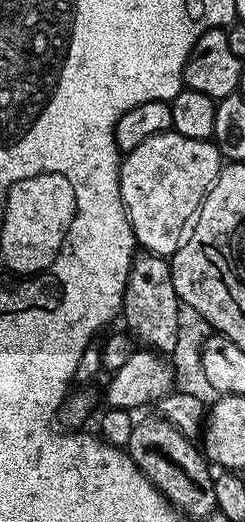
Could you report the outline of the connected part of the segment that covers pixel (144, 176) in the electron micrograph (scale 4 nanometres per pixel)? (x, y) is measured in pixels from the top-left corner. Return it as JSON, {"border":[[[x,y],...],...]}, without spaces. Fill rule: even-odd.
{"border":[[[175,131],[155,134],[155,138],[147,138],[135,150],[124,153],[119,174],[119,190],[121,201],[129,221],[133,227],[133,239],[144,251],[153,252],[156,256],[171,258],[181,248],[181,241],[190,231],[191,225],[201,210],[201,203],[209,193],[217,175],[223,167],[221,151],[212,140],[199,138],[183,138],[183,134]]]}

